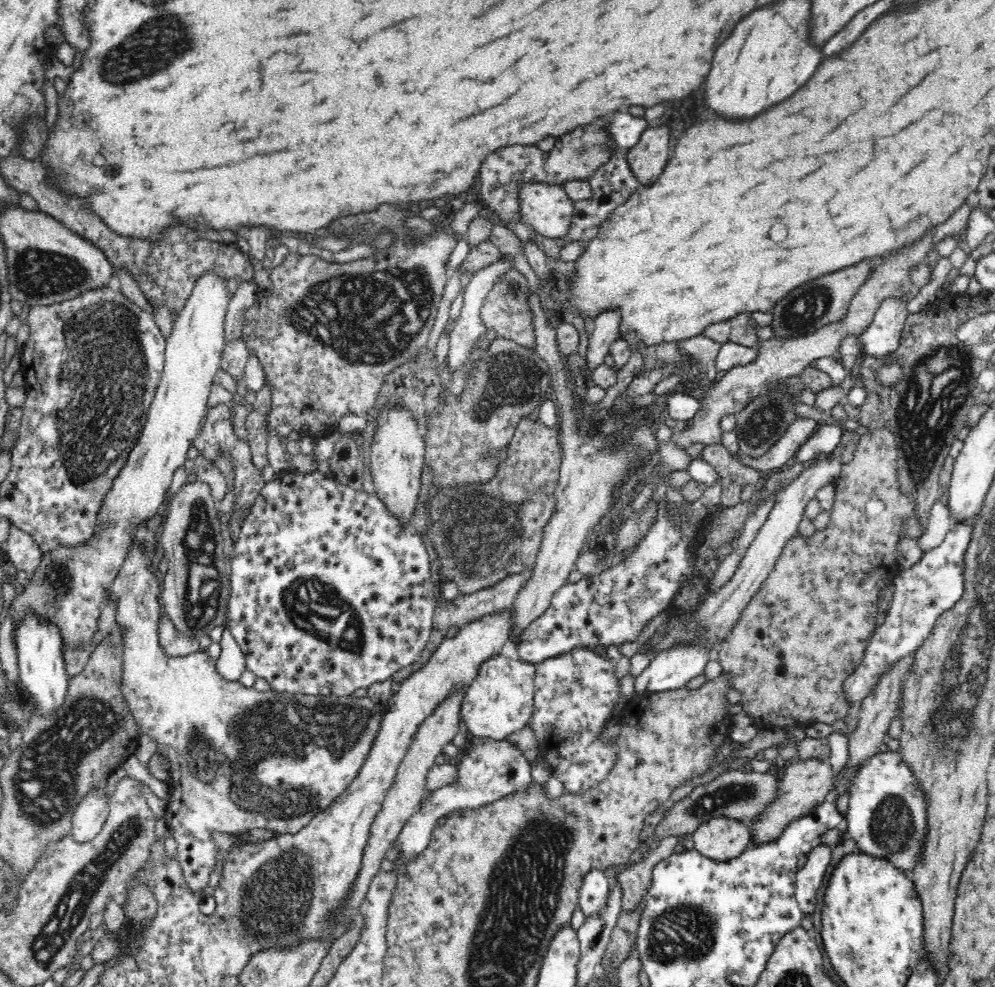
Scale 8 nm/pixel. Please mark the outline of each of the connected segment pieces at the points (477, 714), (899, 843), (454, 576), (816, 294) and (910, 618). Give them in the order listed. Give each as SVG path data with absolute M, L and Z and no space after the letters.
M495 655L481 664L476 678L464 690L461 704L461 716L467 730L472 732L478 740L483 737L492 740L505 740L508 735L513 735L518 730L527 726L534 712L534 664L529 661L520 662L512 658L504 658L503 655Z
M897 751L878 752L867 758L852 778L849 788L846 832L864 855L894 864L902 874L912 872L925 858L929 842L928 799L922 781Z
M523 416L512 440L503 448L503 459L497 462L489 479L466 482L456 479L456 482L446 485L434 480L430 484L429 498L425 503L426 529L420 534L422 542L429 548L430 564L439 585L450 581L458 585L461 594L472 595L534 566L544 540L544 528L553 512L557 511L554 490L561 482L558 479L560 458L564 454L559 434L558 427L546 427L536 416Z
M866 260L822 275L794 288L790 294L776 302L774 308L770 310L773 313L770 329L774 329L776 337L794 338L802 334L813 333L825 324L838 322L848 312L852 296L868 280L871 275L870 270L872 270L871 263Z
M975 516L972 522L952 523L939 546L923 553L917 563L894 578L895 591L885 620L868 640L869 644L858 668L844 680L844 693L848 701L851 703L862 701L865 696L868 696L875 689L878 679L887 672L888 667L906 655L914 654L931 634L938 616L962 598L963 562L961 561L967 545L971 542L976 519Z

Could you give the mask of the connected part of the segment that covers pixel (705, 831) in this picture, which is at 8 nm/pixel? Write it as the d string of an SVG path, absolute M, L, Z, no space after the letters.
M728 817L711 818L691 835L694 849L716 861L733 860L752 845L750 828Z

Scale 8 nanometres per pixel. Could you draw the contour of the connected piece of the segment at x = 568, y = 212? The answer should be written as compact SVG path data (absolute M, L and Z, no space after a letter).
M518 182L519 220L548 238L569 233L574 205L562 185Z

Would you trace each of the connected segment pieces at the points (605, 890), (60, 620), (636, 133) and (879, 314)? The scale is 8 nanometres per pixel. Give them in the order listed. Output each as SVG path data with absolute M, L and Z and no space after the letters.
M593 869L584 876L581 886L578 888L579 909L588 917L600 916L608 904L610 887L612 883L618 883L616 878L610 879L604 876L604 872Z
M204 271L197 278L192 294L177 314L170 335L167 337L165 364L161 372L159 386L147 413L146 425L143 426L142 433L134 448L130 450L126 464L115 474L112 486L108 490L107 496L104 497L106 518L104 518L104 524L100 526L100 532L96 534L98 540L92 538L96 548L90 544L90 546L82 546L82 548L60 548L60 550L54 548L46 551L38 568L36 568L36 572L30 578L30 584L12 602L14 624L18 624L32 611L32 613L40 615L42 619L58 626L62 636L62 654L74 647L80 647L80 649L85 647L92 636L96 634L100 606L108 600L110 586L118 578L119 571L124 566L130 552L130 538L132 538L134 530L138 528L132 524L138 524L138 522L152 518L158 512L158 506L166 503L164 498L168 498L169 494L164 490L168 490L168 486L171 486L170 482L172 482L174 470L183 466L186 452L188 452L192 440L196 439L202 419L206 415L206 403L211 392L212 380L220 369L221 357L225 350L224 314L231 298L232 295L228 293L226 287L226 279L216 277L214 271Z
M626 112L612 114L605 124L605 132L614 140L620 150L628 150L640 143L641 136L648 130L648 122L642 118L634 118Z
M904 294L899 295L898 298L886 298L886 300L880 304L880 308L876 310L876 314L874 314L872 324L860 335L862 346L864 346L862 353L882 360L886 360L894 355L900 347L902 330L906 319L910 316L906 310L907 303L908 297Z

